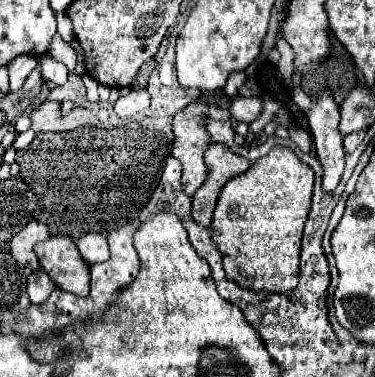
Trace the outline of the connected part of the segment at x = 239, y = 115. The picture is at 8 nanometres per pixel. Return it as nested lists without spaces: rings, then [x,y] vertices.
[[[233,97],[231,103],[229,103],[229,111],[231,111],[231,117],[235,117],[237,121],[245,121],[245,123],[251,123],[257,119],[257,115],[261,113],[261,99],[257,97]]]

